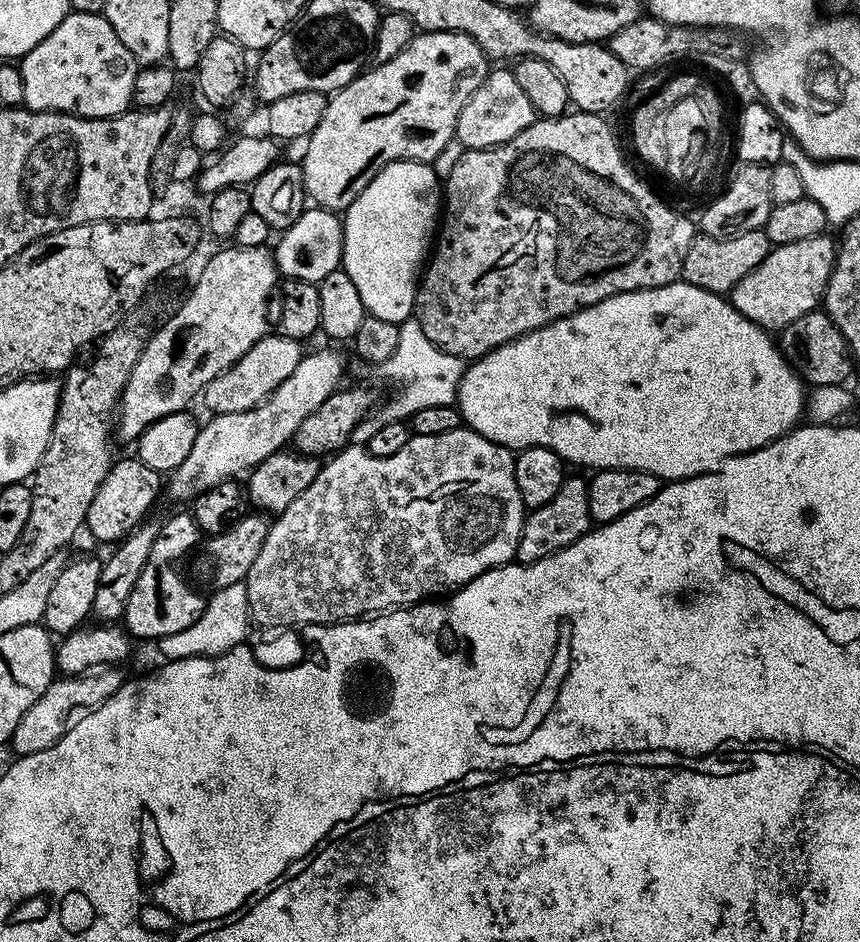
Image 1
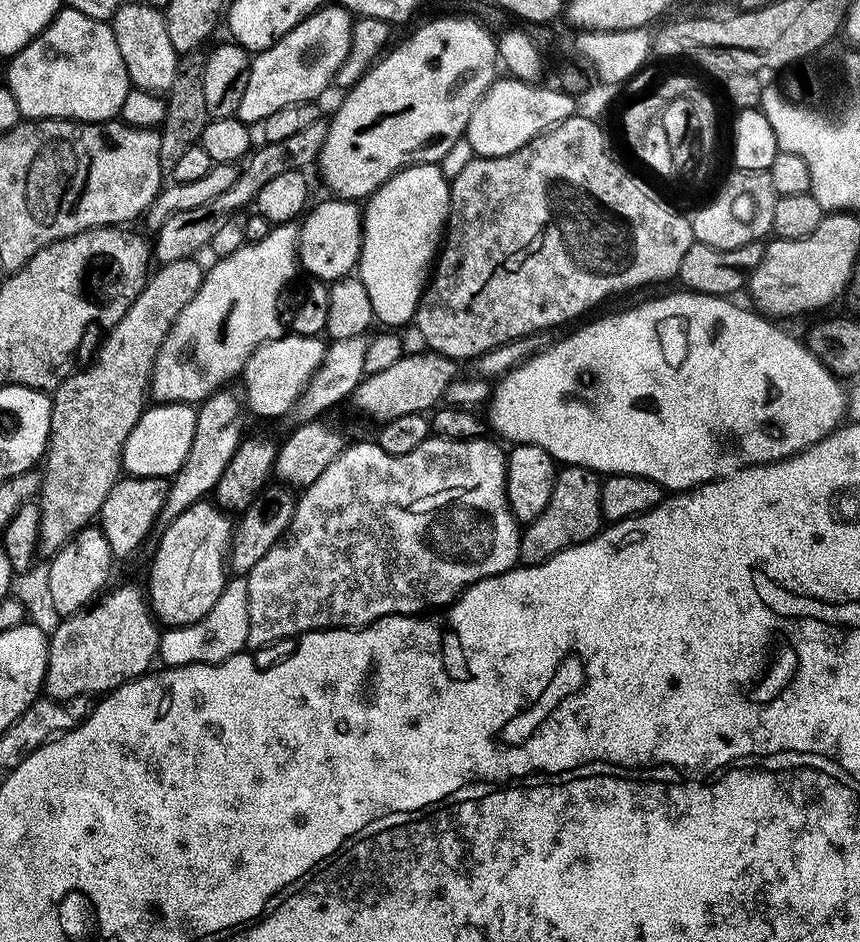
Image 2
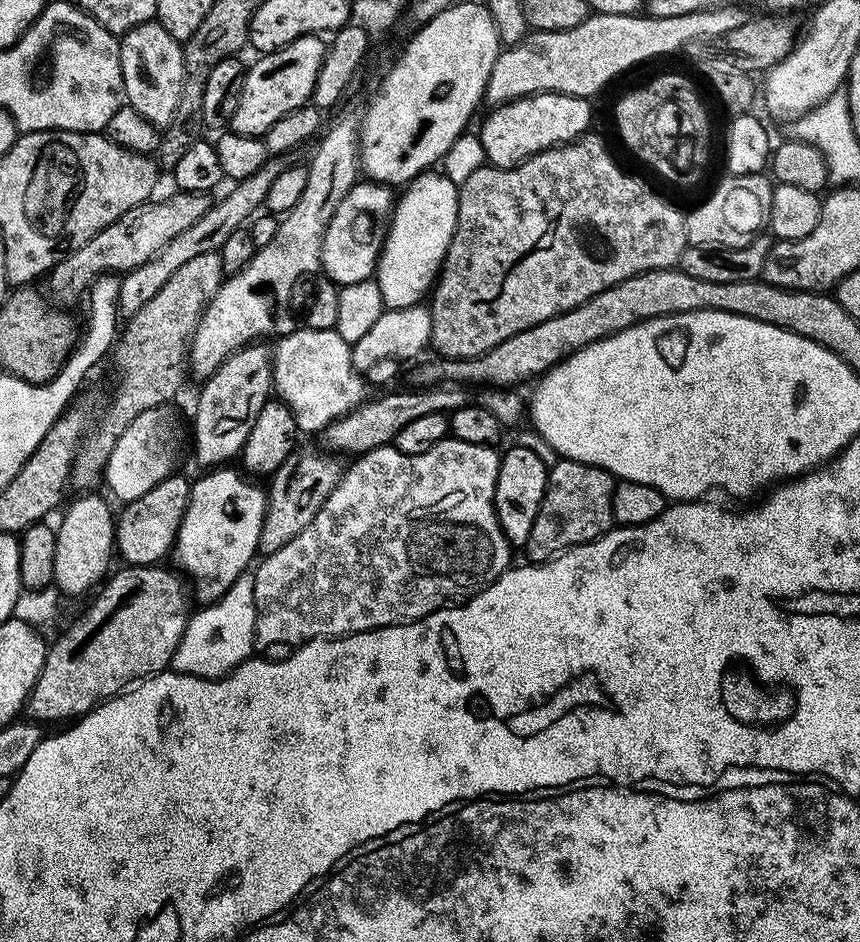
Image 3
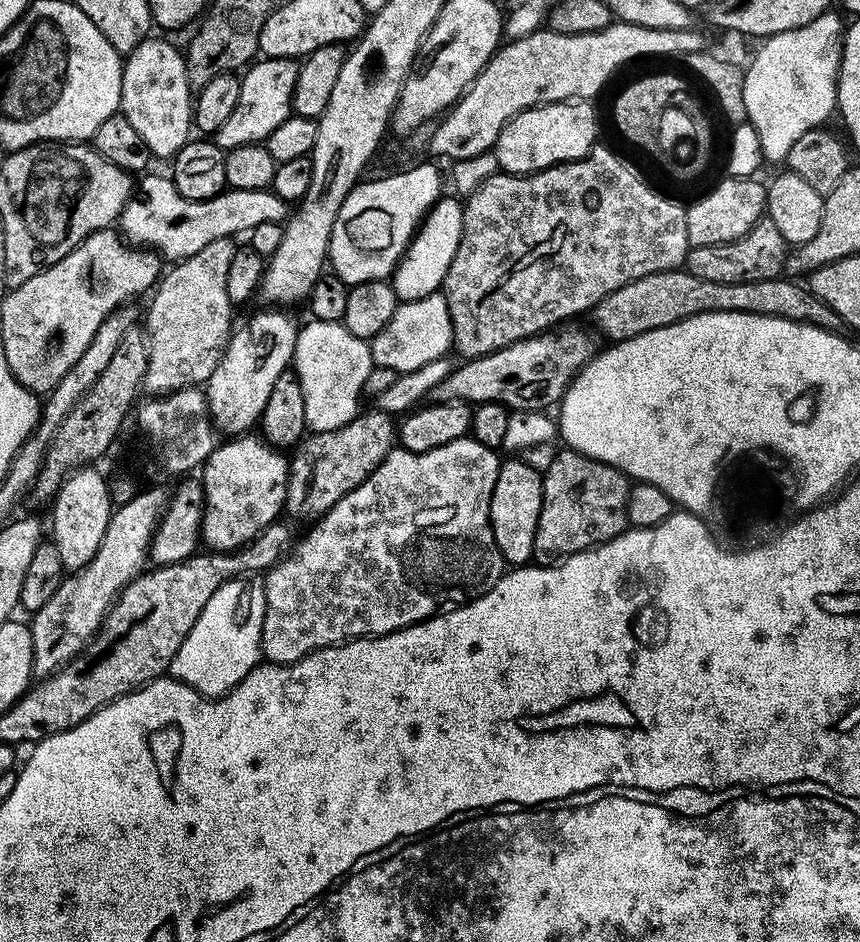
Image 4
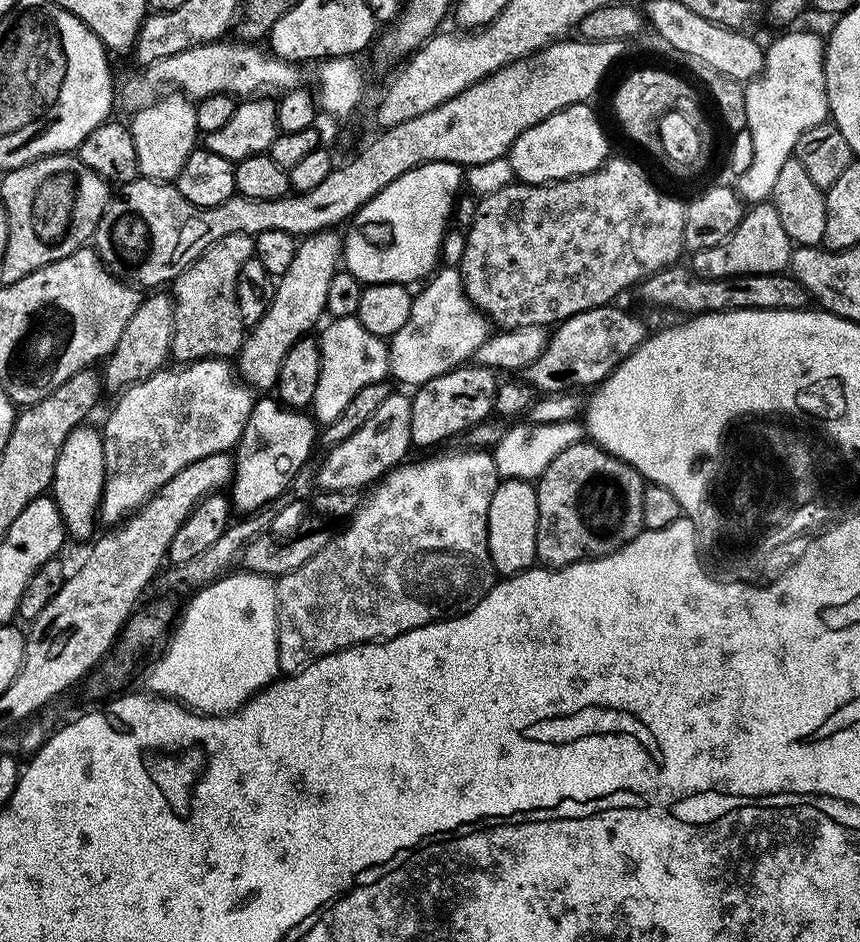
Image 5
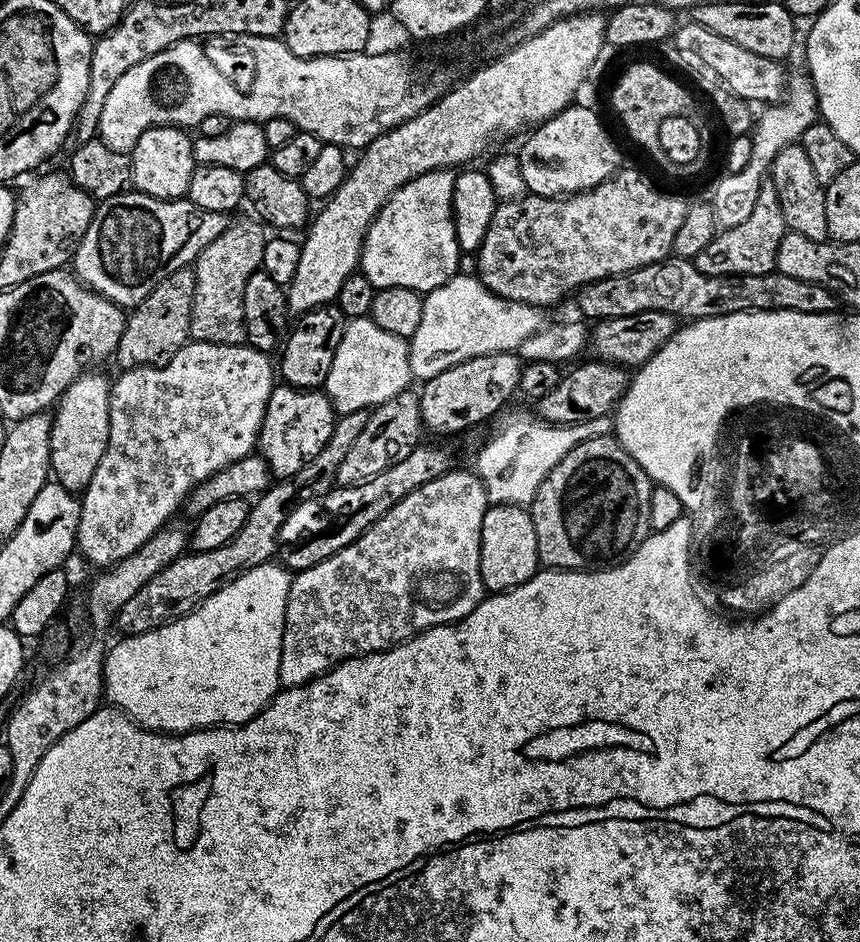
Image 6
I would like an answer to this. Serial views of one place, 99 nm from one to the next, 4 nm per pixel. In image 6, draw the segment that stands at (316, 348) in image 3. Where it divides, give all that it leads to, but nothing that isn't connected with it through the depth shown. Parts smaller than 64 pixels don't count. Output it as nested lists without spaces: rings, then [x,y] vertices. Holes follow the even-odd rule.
[[[369,317],[348,320],[322,389],[337,413],[345,416],[354,414],[354,410],[371,410],[405,391],[411,385],[408,383],[414,380],[408,346],[409,341],[405,337],[389,334],[387,330],[382,330],[382,326],[374,326]]]

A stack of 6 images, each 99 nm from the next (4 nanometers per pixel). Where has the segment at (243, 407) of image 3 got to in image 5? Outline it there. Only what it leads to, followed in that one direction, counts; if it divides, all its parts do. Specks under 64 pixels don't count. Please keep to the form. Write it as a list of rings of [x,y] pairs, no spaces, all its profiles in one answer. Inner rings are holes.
[[[339,231],[314,232],[297,243],[294,262],[290,262],[286,274],[275,281],[276,293],[272,296],[270,310],[266,310],[262,322],[258,322],[245,335],[244,345],[240,347],[238,375],[245,384],[256,390],[275,389],[286,350],[290,350],[294,342],[309,335],[316,323],[321,323],[320,316],[325,315],[326,289],[341,264],[342,236]]]

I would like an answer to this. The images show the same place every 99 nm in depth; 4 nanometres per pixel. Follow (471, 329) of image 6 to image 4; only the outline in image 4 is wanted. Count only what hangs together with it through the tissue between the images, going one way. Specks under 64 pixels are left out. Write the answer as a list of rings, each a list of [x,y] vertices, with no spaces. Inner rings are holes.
[[[440,292],[426,298],[397,303],[394,318],[370,341],[372,363],[378,368],[393,368],[398,374],[418,370],[428,362],[449,355],[452,348],[452,323],[446,298]]]

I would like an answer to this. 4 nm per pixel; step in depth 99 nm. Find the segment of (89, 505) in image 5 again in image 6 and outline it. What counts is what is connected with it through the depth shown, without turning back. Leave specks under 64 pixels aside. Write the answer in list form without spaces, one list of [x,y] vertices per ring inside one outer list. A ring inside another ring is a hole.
[[[96,370],[79,376],[60,395],[52,416],[50,434],[50,469],[55,483],[61,484],[74,494],[83,493],[84,487],[94,478],[102,454],[106,454],[106,442],[110,438],[109,377],[99,376]]]

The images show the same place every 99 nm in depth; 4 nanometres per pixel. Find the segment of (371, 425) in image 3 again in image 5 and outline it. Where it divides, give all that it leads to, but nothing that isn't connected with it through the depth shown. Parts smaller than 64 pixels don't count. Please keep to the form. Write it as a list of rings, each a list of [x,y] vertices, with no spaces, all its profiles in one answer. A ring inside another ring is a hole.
[[[610,303],[582,310],[555,325],[537,360],[522,372],[527,384],[540,394],[591,389],[601,384],[650,335],[642,317],[616,307]]]

